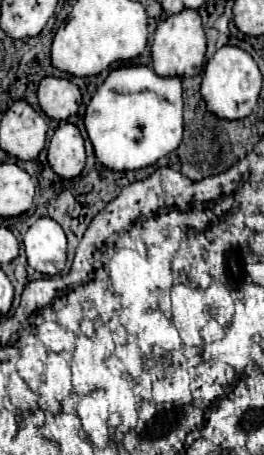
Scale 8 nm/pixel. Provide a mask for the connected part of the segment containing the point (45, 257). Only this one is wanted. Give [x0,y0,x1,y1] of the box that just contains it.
[24,218,66,276]

